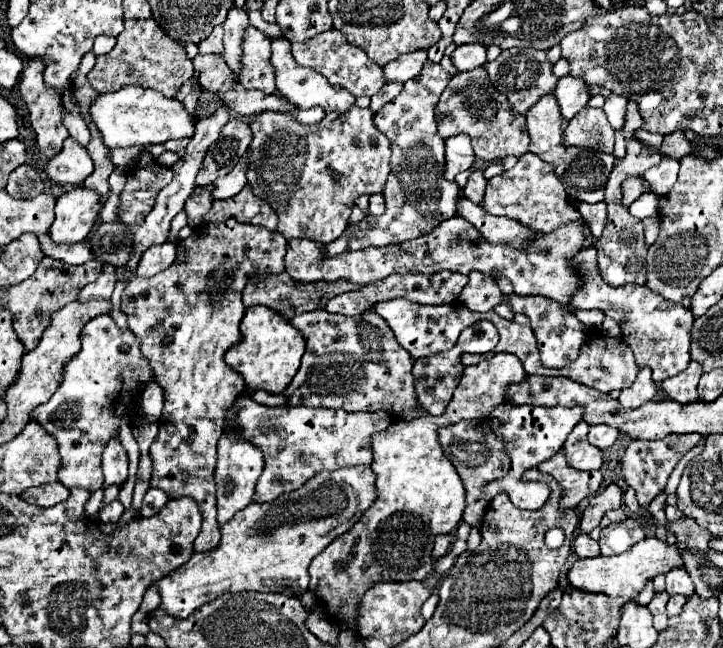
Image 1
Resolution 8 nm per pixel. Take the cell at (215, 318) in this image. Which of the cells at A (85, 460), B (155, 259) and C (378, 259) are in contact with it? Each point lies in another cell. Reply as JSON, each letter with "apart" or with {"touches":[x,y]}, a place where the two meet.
{"A":{"touches":[143,354]},"B":{"touches":[162,270]},"C":{"touches":[283,255]}}

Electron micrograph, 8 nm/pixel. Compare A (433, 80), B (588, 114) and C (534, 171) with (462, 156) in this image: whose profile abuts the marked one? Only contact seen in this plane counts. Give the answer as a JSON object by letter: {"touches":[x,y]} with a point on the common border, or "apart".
{"A":{"touches":[444,164]},"B":"apart","C":"apart"}

